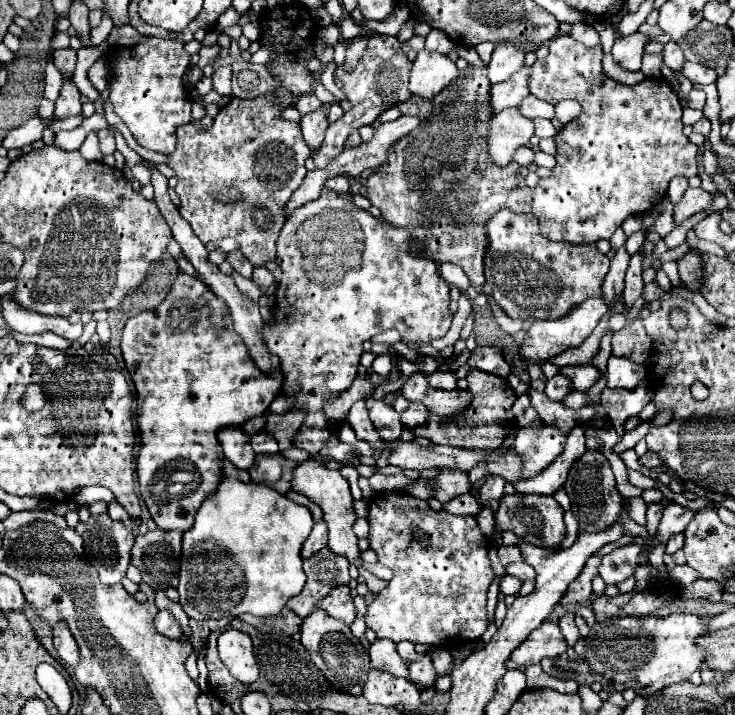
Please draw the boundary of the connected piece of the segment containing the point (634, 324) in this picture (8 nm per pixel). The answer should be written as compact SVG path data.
M636 316L612 336L612 356L624 356L644 364L652 352L652 338L646 334L642 318Z

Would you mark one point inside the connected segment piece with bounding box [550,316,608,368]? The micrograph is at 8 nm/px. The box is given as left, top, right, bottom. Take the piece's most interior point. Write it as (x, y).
(583, 355)

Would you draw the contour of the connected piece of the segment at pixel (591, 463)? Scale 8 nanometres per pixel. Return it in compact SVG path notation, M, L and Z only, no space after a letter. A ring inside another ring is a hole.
M580 456L568 472L564 490L570 496L572 512L580 524L580 530L584 532L604 530L604 526L610 526L616 520L616 514L620 514L622 496L616 488L616 478L606 456Z

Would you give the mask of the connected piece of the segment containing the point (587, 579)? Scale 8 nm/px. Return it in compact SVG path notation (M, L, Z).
M602 556L588 558L584 570L580 572L580 578L576 578L576 582L572 582L572 586L568 586L560 604L576 604L576 602L584 604L584 602L590 600L590 596L592 596L592 578L598 574L600 560L602 560Z

